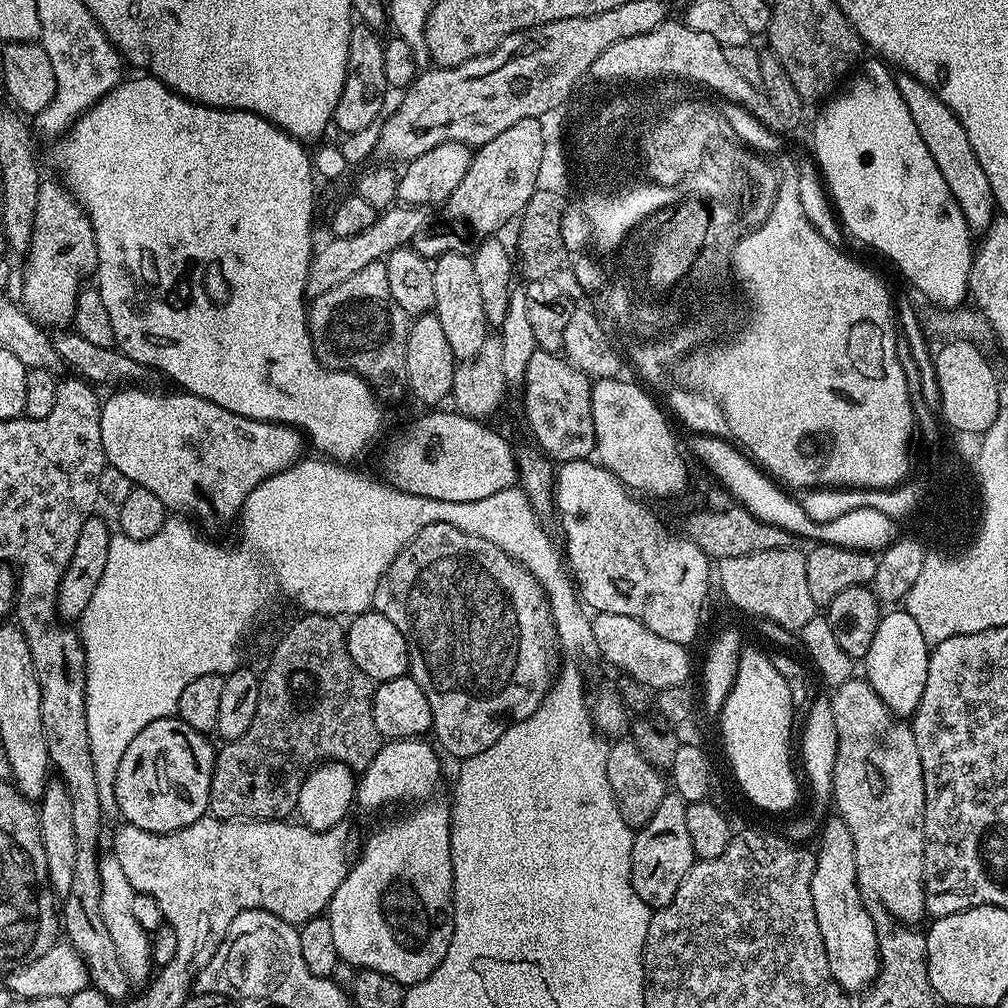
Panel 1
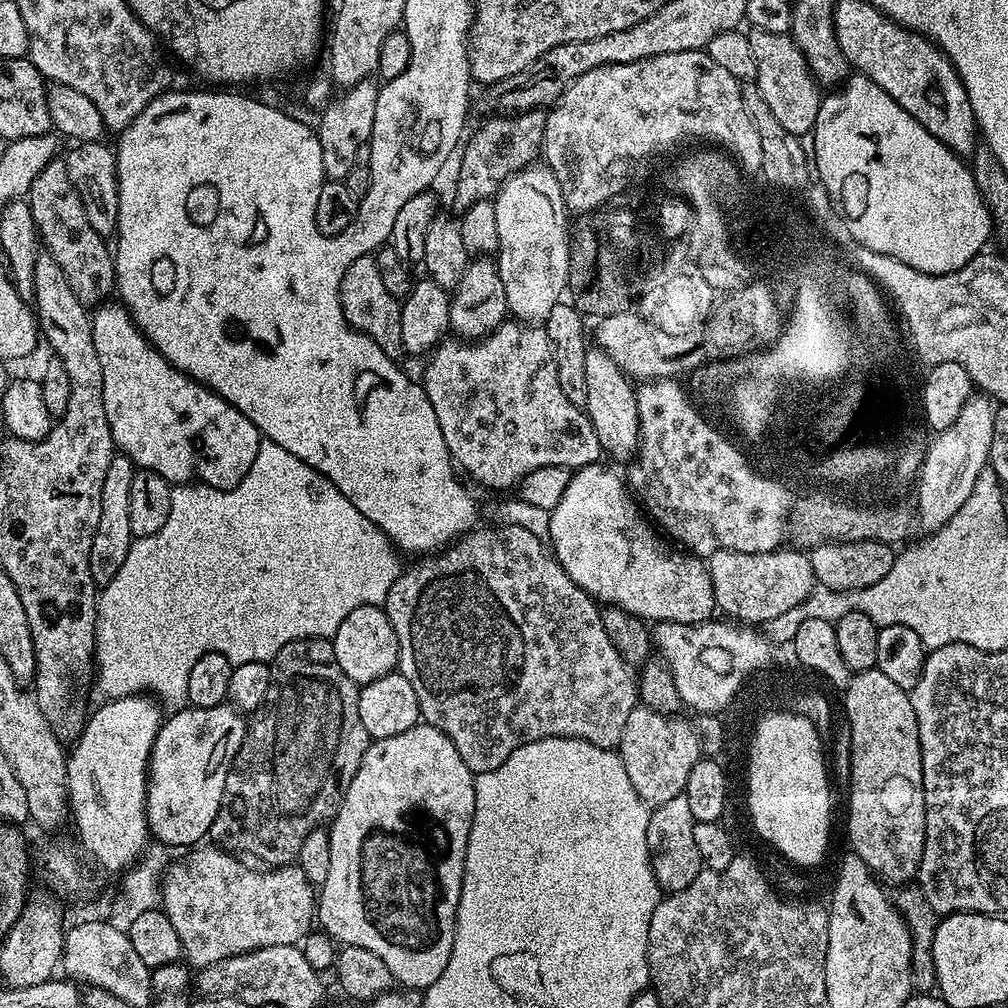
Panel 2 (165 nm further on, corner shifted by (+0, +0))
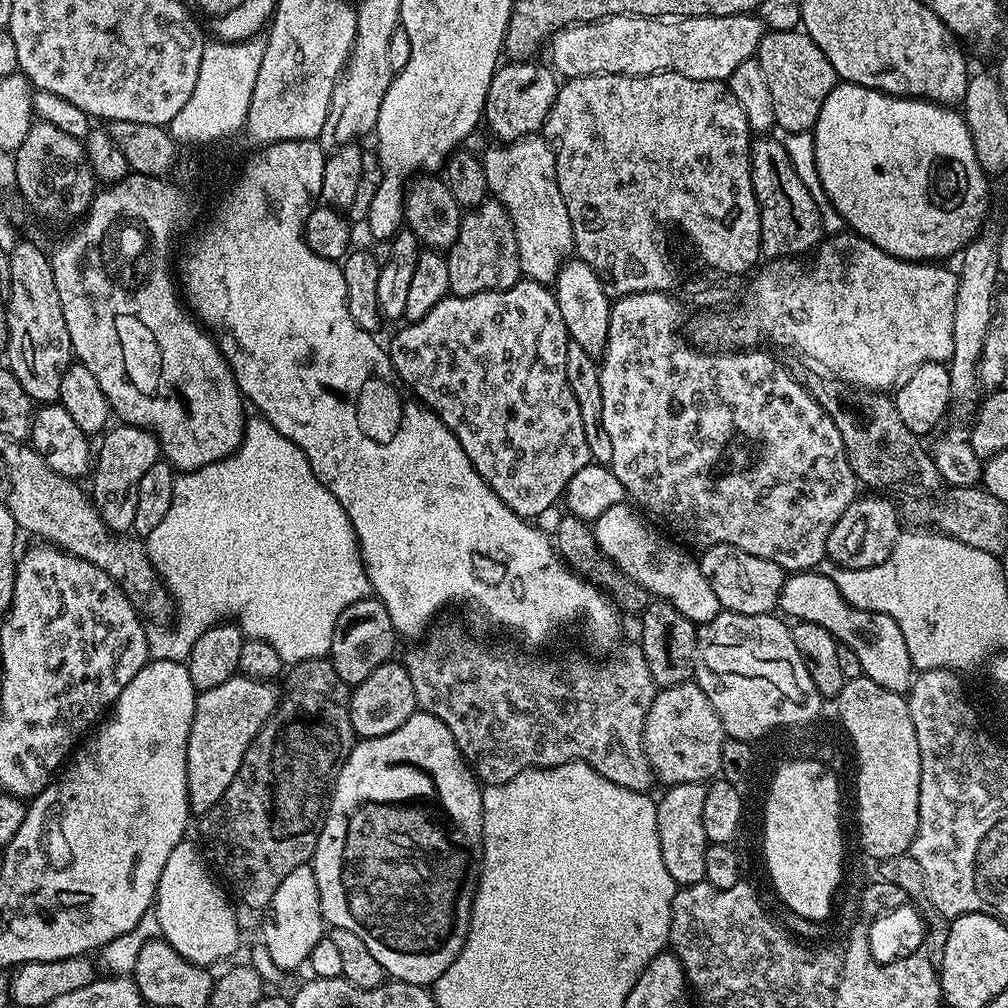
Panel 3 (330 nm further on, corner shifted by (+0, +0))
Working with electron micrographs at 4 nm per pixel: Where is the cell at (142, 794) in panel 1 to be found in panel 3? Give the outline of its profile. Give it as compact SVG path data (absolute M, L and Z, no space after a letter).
M237 674L222 682L222 686L197 695L188 739L188 807L193 813L209 812L226 794L226 786L234 782L250 742L264 729L264 723L275 714L282 699L276 686Z

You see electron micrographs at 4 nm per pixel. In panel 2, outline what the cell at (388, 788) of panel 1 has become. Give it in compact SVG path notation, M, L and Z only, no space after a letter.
M418 723L410 730L402 730L402 734L394 734L394 738L382 738L369 743L366 754L362 758L362 766L358 766L358 774L354 774L354 782L346 790L340 803L340 809L330 821L327 829L330 842L330 871L323 884L318 888L318 924L333 940L341 945L362 946L362 950L371 950L386 962L393 981L408 990L429 988L446 970L446 962L450 958L450 950L454 946L454 930L456 929L456 911L462 894L462 878L466 862L466 846L470 838L470 826L474 818L474 798L476 797L476 776L462 762L458 750L454 750L454 742L442 734L432 724Z

